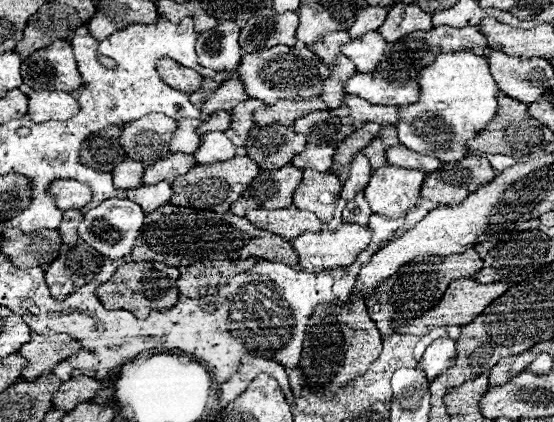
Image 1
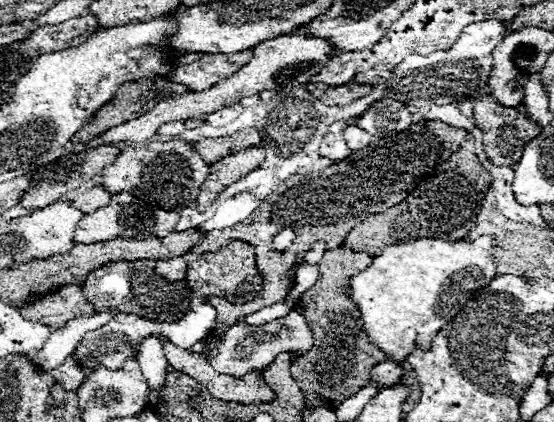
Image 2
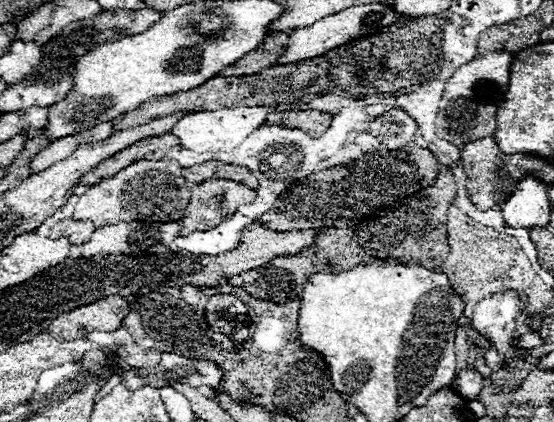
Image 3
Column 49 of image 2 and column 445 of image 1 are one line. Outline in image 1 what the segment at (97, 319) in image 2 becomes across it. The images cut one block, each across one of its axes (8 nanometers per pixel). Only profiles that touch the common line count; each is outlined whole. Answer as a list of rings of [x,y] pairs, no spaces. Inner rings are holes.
[[[440,338],[436,342],[432,342],[422,360],[420,360],[420,368],[426,374],[426,380],[432,382],[436,376],[440,376],[440,372],[448,370],[452,364],[456,362],[456,348],[454,348],[454,340],[450,338]]]

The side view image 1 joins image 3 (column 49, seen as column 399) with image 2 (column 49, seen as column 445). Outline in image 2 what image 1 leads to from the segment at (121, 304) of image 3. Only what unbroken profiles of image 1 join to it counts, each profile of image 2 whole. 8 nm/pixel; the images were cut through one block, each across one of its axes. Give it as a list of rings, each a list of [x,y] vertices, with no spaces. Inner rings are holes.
[[[66,284],[54,294],[46,294],[34,300],[30,306],[20,310],[30,322],[40,322],[44,326],[60,328],[76,316],[92,316],[94,306],[84,298],[82,288],[76,284]]]

